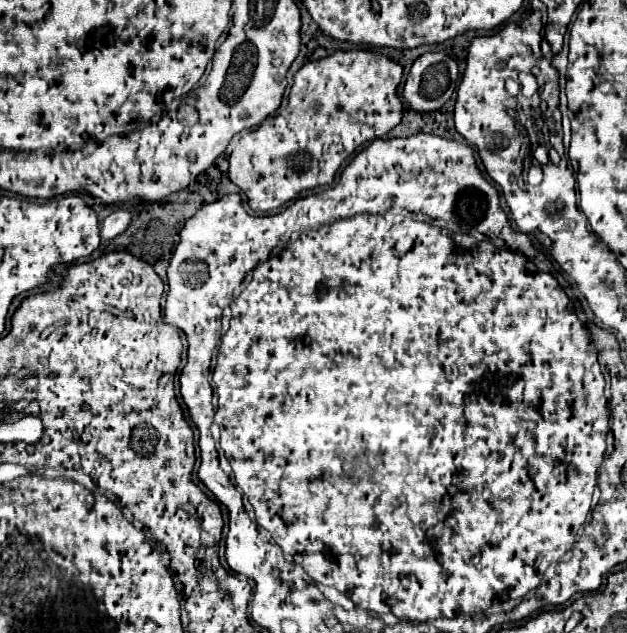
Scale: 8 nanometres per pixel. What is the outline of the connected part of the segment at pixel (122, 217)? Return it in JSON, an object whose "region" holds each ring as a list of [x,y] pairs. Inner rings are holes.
{"region":[[[115,208],[101,224],[101,238],[111,240],[111,238],[123,234],[129,224],[131,224],[131,212],[125,208]]]}

